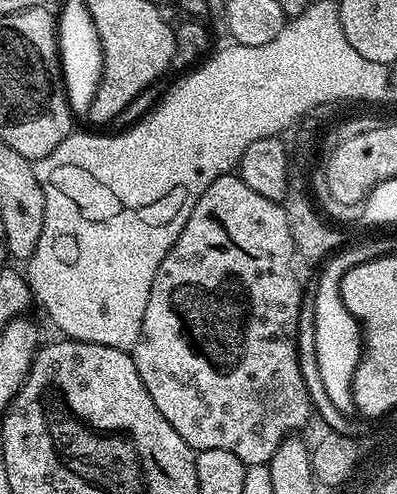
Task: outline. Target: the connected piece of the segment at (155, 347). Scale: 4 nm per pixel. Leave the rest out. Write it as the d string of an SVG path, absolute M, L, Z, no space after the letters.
M228 174L214 180L205 190L205 194L201 194L201 198L196 202L189 214L187 224L181 230L177 242L173 242L173 246L169 250L169 254L165 254L161 266L157 266L157 274L153 278L153 286L149 290L149 302L145 306L145 318L141 326L139 341L135 343L133 349L135 365L137 366L137 374L141 374L141 382L145 382L145 390L149 390L149 398L153 398L153 406L157 406L157 410L161 410L165 422L169 422L169 426L173 426L173 430L177 430L177 434L181 434L181 438L185 438L187 445L196 453L204 452L205 450L229 450L233 454L237 454L237 458L241 458L241 462L245 465L270 465L277 446L281 446L281 442L286 440L288 436L298 433L300 431L298 428L305 427L307 419L312 419L313 409L309 398L309 390L305 390L305 378L301 378L301 366L297 362L297 318L299 317L299 301L304 299L305 292L299 289L299 280L295 277L295 264L297 265L297 257L293 246L293 238L289 234L286 207L280 201L265 198L262 194L257 194L257 190L251 189L250 186L245 186L245 182L238 174Z

